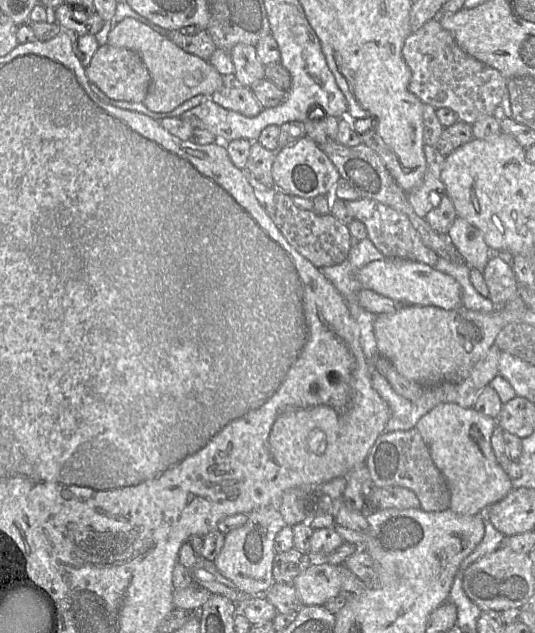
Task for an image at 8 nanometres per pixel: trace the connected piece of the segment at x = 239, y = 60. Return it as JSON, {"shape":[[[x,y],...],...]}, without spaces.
{"shape":[[[237,44],[230,50],[235,72],[232,79],[241,86],[250,88],[265,78],[264,65],[259,60],[252,45]]]}

